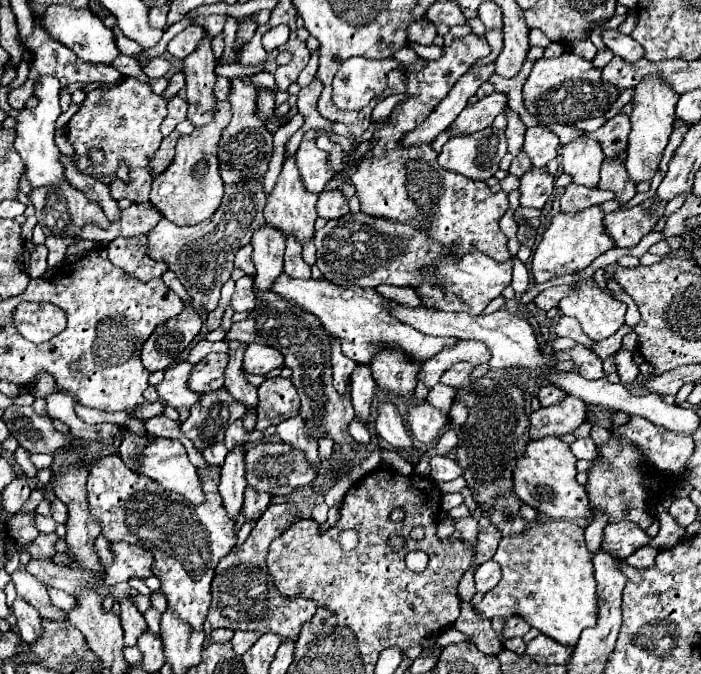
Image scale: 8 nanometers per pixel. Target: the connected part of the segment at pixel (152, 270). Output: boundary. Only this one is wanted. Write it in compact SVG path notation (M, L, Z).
M146 236L134 238L116 238L108 244L108 258L114 266L120 266L130 276L140 280L152 280L162 276L168 266L164 262L156 262L146 254Z

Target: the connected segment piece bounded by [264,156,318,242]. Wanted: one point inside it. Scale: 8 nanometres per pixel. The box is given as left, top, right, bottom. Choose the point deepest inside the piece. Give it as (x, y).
(290, 207)

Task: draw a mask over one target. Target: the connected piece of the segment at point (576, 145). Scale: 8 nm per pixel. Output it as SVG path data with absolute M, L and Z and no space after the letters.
M578 136L576 140L562 146L562 166L564 172L574 178L576 184L596 186L600 180L600 166L604 160L604 152L598 140Z

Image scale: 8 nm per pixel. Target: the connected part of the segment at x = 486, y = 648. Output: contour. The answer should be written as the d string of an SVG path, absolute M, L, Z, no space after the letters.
M462 602L460 618L454 624L456 630L464 632L484 654L498 654L500 640L492 628L490 618L480 618L470 602Z

